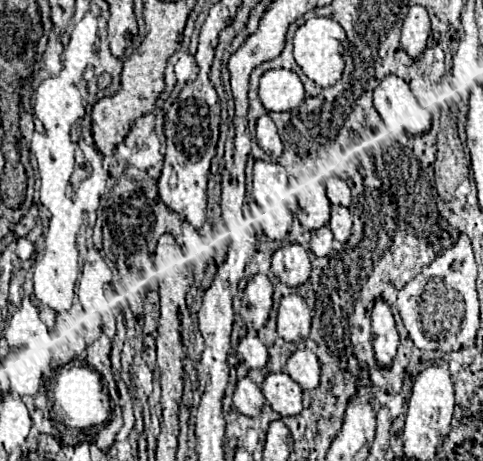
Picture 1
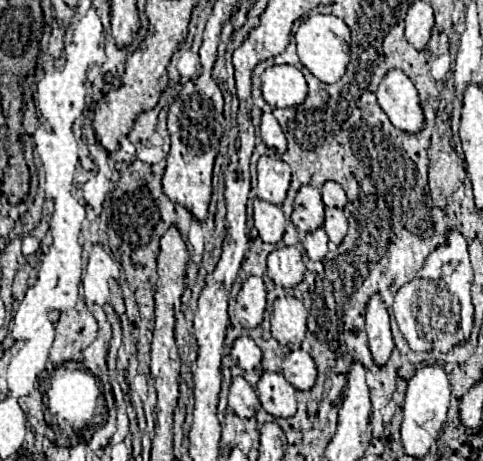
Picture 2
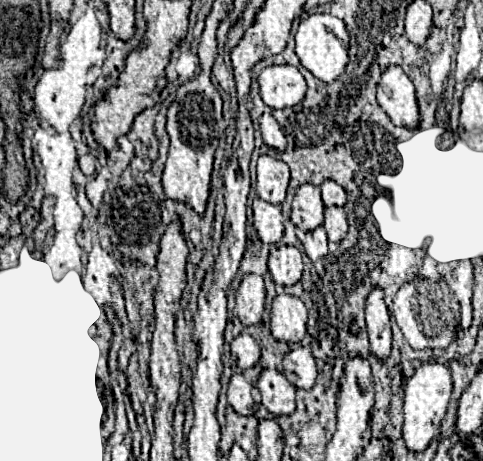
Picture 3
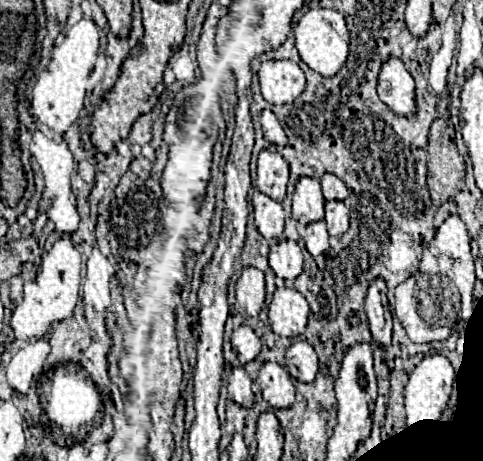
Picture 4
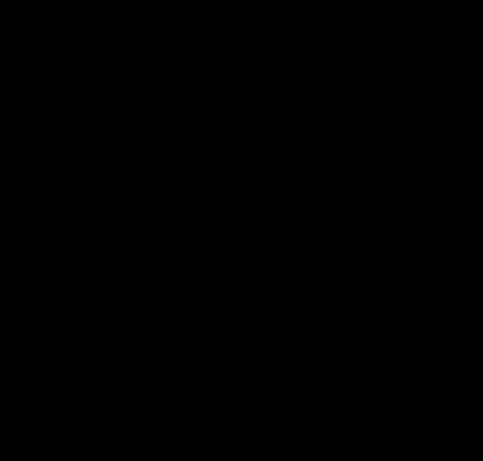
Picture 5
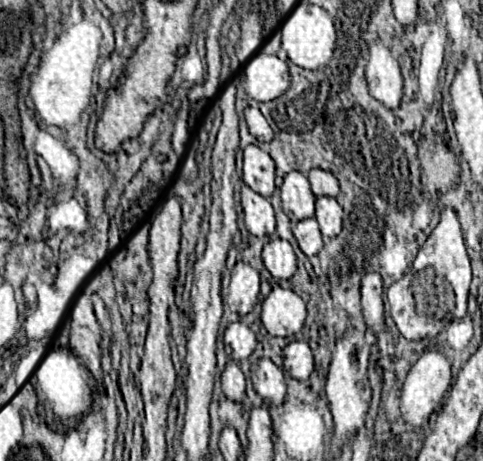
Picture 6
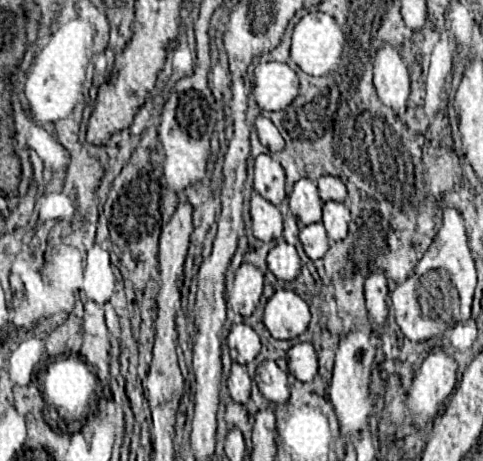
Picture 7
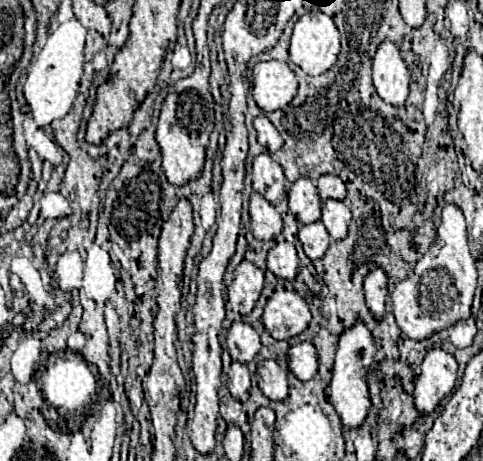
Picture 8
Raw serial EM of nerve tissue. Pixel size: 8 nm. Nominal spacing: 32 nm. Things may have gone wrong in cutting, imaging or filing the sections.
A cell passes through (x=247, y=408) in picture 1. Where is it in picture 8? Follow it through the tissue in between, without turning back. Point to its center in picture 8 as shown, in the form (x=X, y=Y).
(x=239, y=380)

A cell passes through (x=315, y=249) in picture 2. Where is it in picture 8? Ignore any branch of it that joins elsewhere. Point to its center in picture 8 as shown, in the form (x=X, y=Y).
(x=314, y=237)

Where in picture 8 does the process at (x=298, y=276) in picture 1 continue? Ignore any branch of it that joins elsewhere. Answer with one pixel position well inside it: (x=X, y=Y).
(x=283, y=262)

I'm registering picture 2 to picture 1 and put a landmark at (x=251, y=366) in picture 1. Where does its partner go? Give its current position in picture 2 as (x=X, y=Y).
(x=246, y=369)

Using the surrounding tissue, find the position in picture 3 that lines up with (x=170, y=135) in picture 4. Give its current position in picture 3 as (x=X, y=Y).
(x=170, y=130)

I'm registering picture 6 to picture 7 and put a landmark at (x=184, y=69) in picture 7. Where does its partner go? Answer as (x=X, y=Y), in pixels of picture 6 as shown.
(x=194, y=77)

